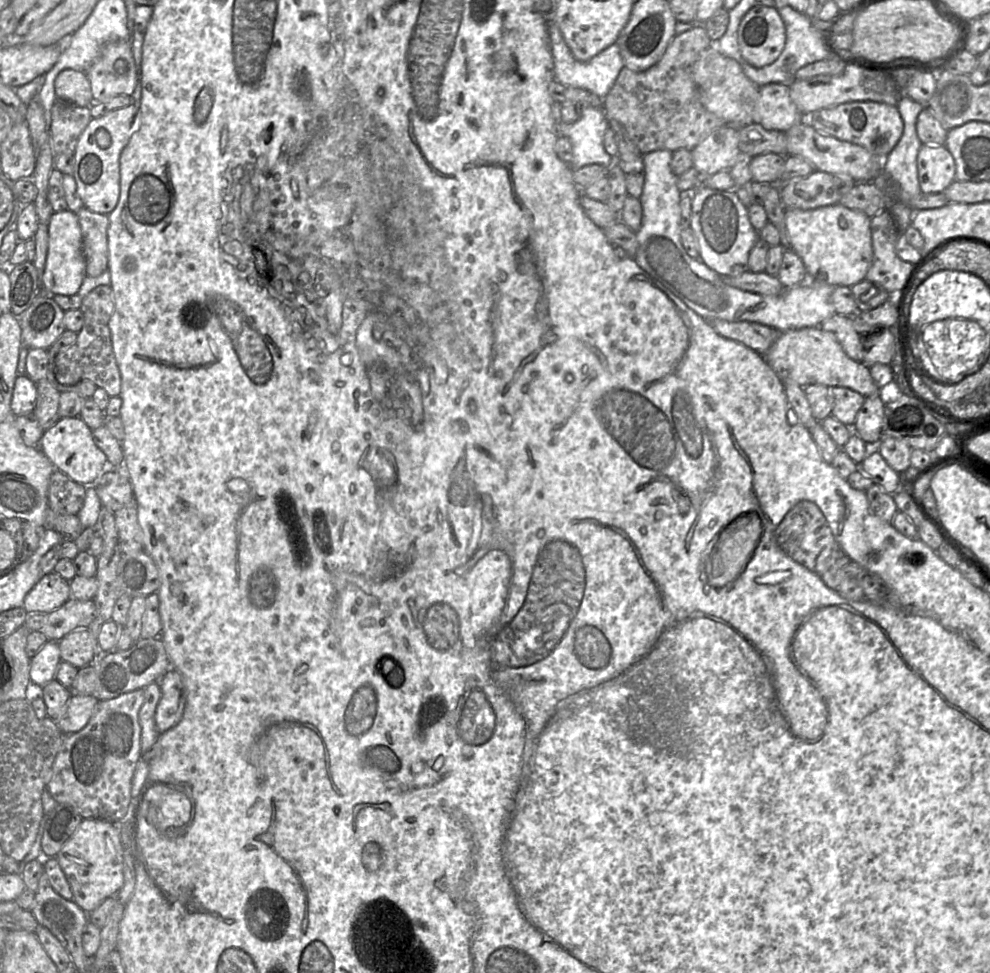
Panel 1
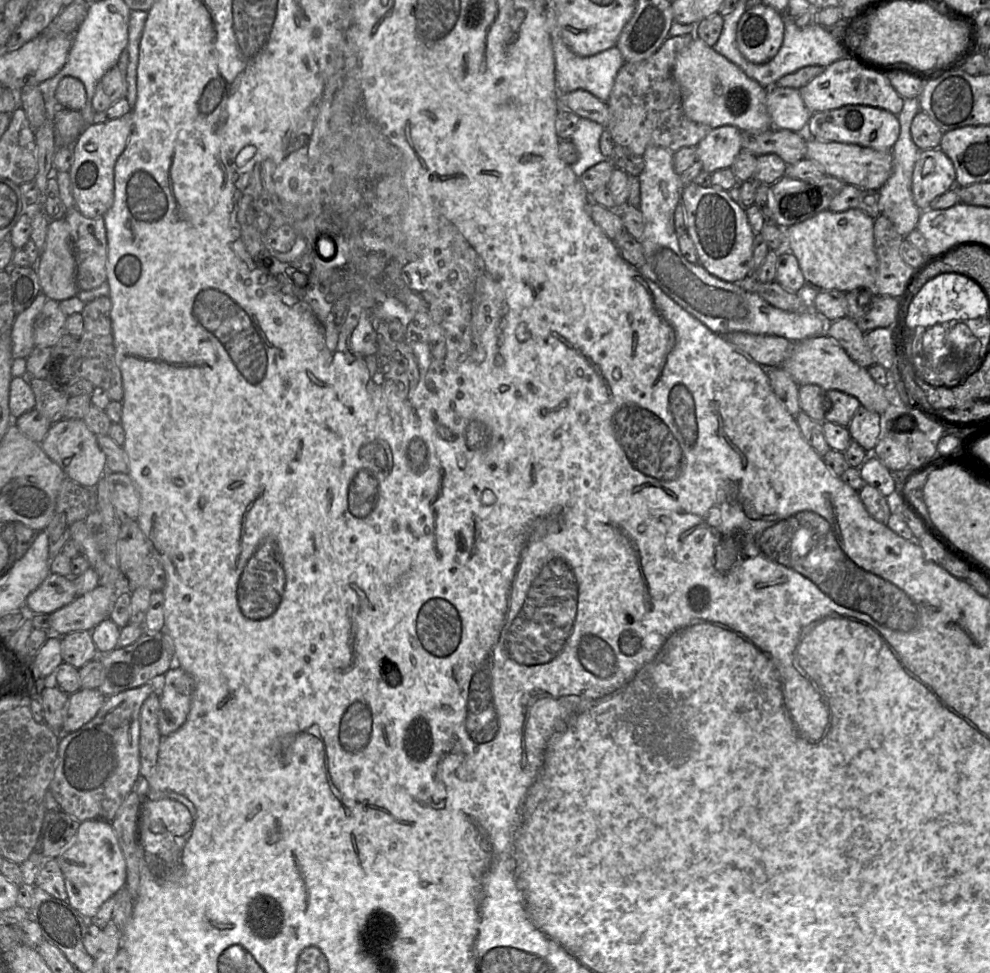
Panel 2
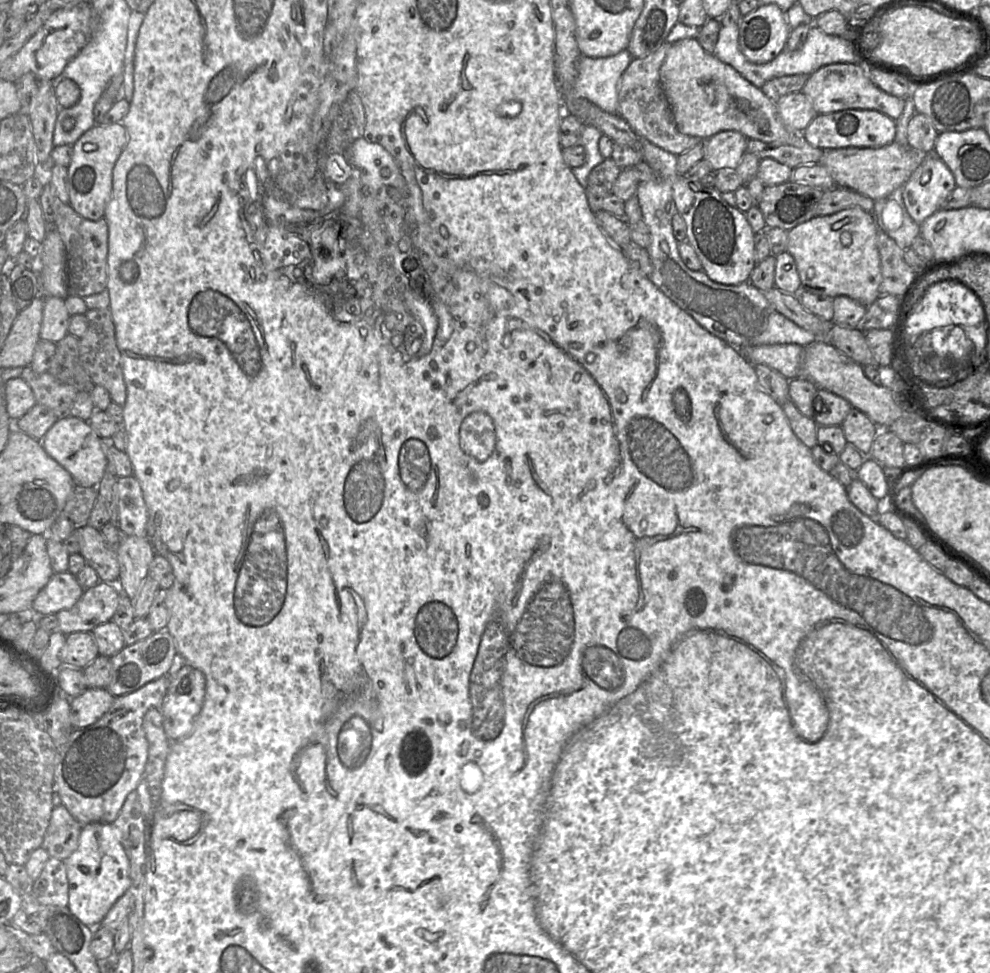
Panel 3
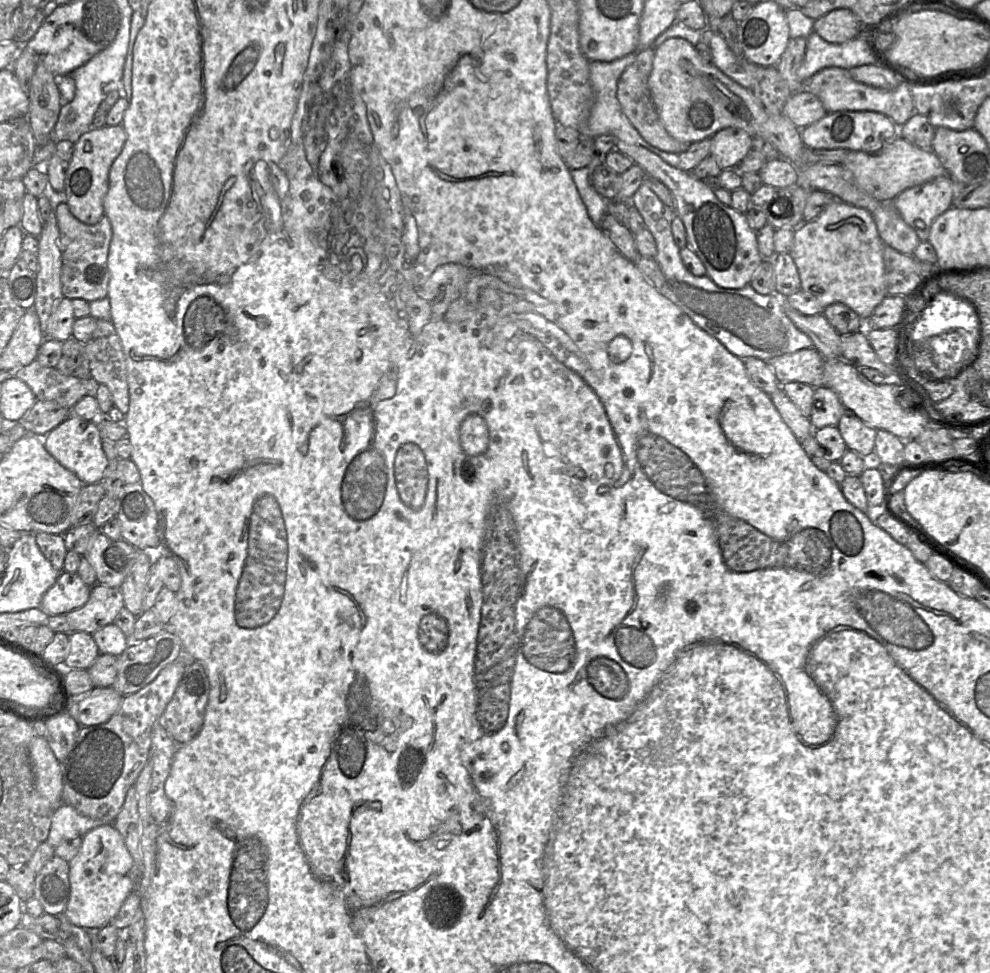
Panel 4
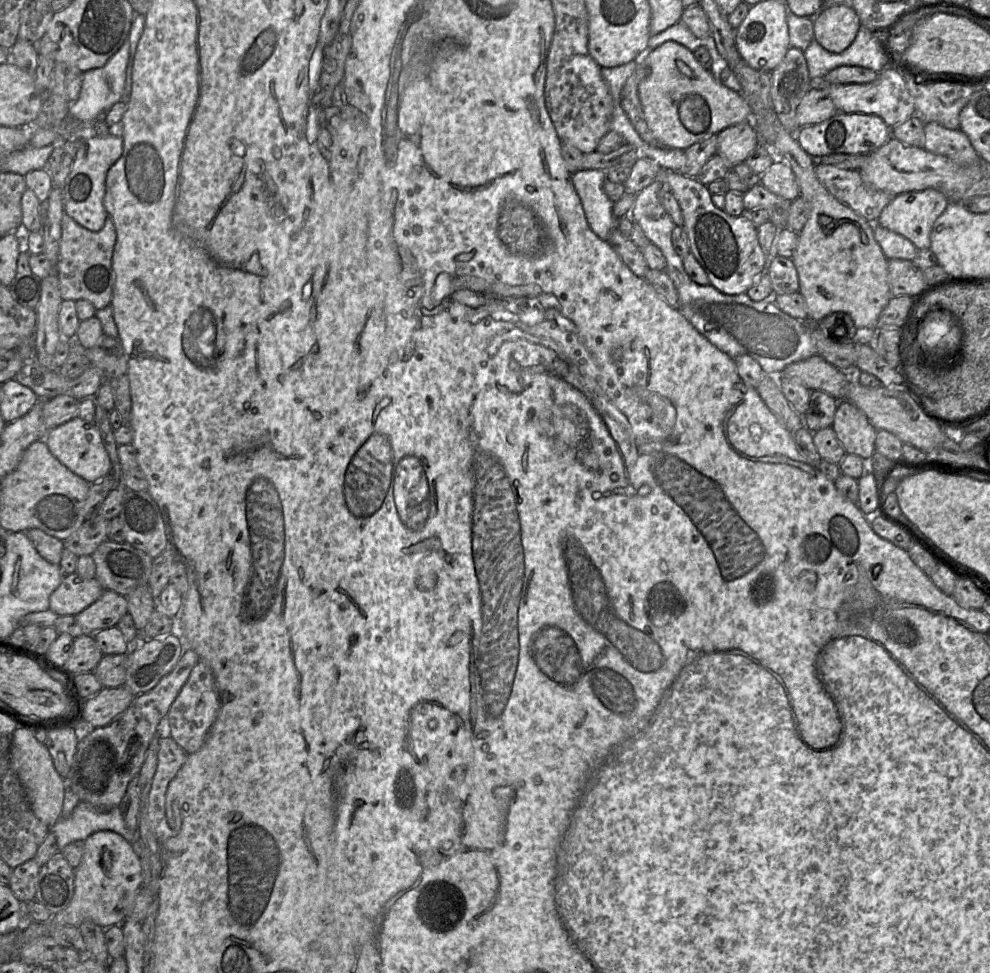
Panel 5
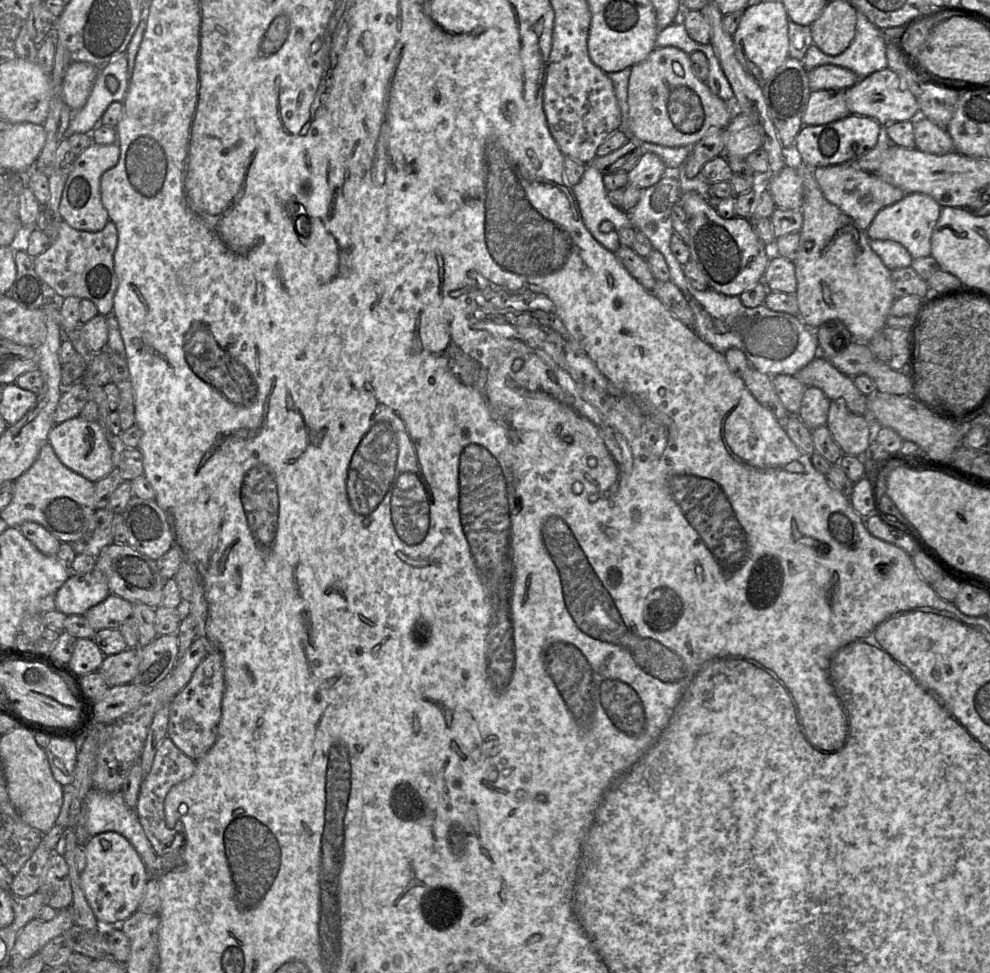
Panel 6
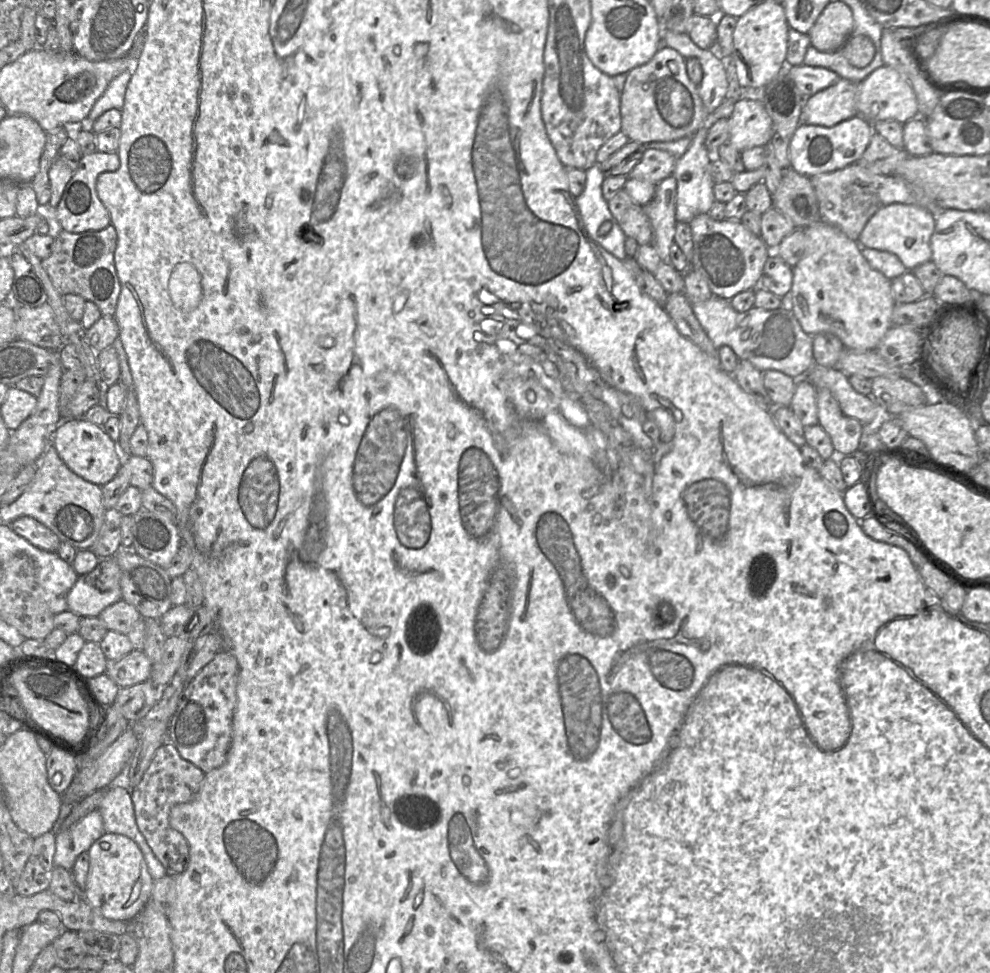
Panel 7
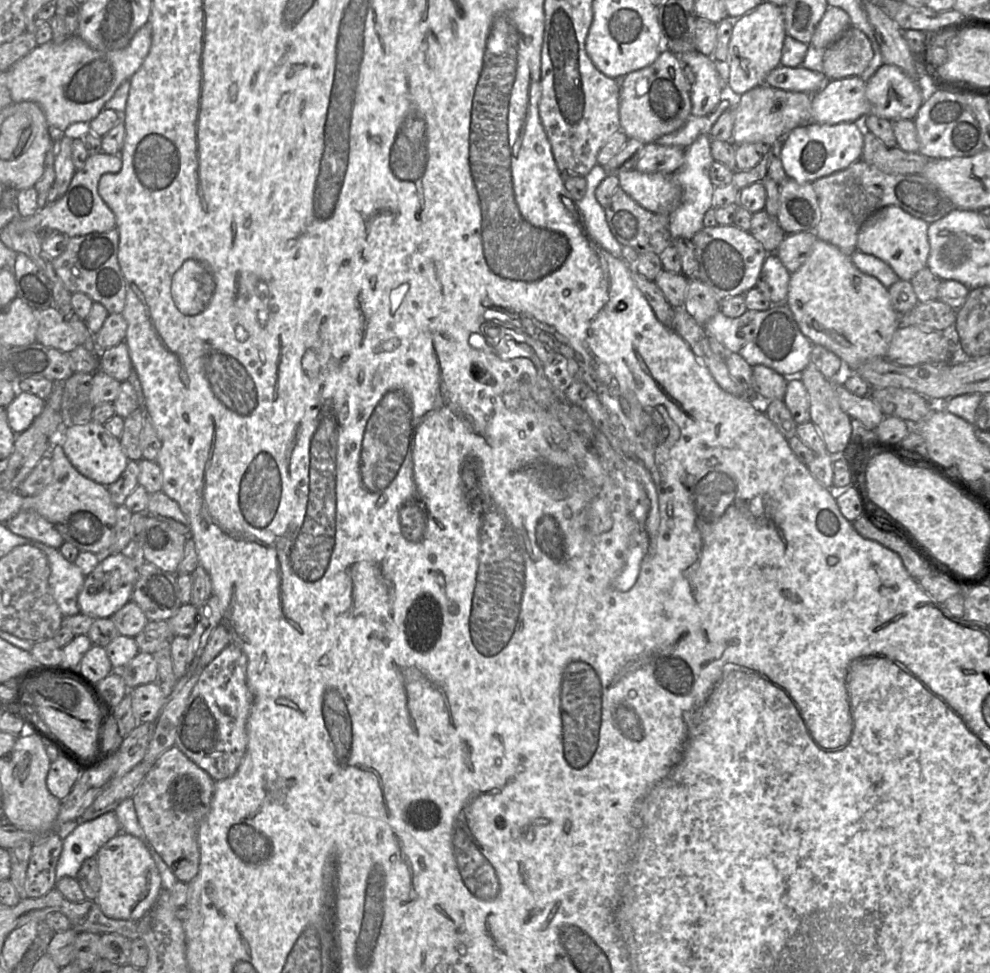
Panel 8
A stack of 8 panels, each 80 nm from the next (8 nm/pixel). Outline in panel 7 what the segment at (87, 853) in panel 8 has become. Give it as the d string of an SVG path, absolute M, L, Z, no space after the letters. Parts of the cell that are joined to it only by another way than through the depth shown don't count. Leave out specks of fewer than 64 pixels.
M95 810L67 831L56 834L54 866L71 871L77 857L88 852L92 844L105 834L102 815Z

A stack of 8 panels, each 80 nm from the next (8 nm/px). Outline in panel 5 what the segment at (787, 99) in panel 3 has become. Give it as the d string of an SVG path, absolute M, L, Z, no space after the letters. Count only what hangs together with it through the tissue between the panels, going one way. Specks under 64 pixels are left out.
M814 85L800 102L796 118L798 130L801 127L821 123L838 113L829 93L819 85Z

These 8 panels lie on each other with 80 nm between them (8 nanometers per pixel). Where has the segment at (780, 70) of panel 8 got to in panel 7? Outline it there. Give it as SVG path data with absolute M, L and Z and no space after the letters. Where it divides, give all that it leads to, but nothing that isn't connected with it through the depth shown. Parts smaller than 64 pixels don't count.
M788 66L788 72L798 90L808 97L833 85L841 78L836 72L820 66Z

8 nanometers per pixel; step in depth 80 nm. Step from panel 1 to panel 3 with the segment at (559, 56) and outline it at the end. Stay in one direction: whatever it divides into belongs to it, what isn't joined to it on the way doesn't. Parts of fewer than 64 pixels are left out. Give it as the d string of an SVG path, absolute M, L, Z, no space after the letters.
M627 49L608 57L580 55L576 82L564 97L581 97L607 113L618 114L619 81L632 60Z

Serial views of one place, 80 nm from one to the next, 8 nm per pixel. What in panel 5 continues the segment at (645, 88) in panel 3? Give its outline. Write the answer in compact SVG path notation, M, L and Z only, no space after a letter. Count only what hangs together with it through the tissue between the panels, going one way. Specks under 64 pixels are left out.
M636 65L621 91L621 106L640 137L655 147L664 147L653 135L647 125L638 95L640 81L644 78L644 66Z

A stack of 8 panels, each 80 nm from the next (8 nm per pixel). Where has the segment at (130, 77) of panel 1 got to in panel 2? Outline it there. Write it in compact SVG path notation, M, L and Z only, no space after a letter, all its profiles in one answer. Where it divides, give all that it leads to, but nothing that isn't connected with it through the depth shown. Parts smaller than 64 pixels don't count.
M116 64L104 74L96 86L92 99L94 111L105 111L117 100L125 98L127 89L126 73L121 72Z

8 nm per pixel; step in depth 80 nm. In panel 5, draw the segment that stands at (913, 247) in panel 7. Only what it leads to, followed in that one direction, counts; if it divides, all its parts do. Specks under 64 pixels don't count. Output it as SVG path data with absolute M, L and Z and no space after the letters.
M928 188L921 191L910 191L893 197L881 212L877 224L900 234L920 249L930 248L930 234L936 219L949 204L948 198L939 190Z

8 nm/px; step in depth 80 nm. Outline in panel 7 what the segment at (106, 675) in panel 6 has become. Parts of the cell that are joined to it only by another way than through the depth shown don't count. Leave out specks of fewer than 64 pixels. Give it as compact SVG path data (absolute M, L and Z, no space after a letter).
M132 650L125 657L108 661L107 674L120 688L149 681L152 662L143 650Z

